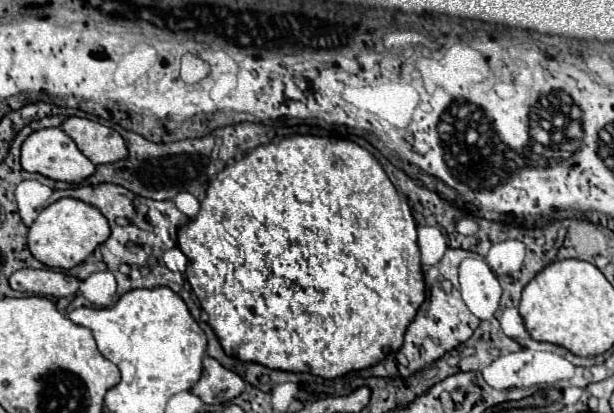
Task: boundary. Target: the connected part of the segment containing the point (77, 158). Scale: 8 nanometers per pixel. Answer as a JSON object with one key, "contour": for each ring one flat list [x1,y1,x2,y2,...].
{"contour":[[49,127,49,129,33,131,23,141,21,165,23,165,25,171,41,173,41,175,47,175,49,179,67,181,67,183,79,183,79,181,83,181,83,179,87,179,89,175,95,173,95,165,77,149,73,139,69,139,59,127]]}

